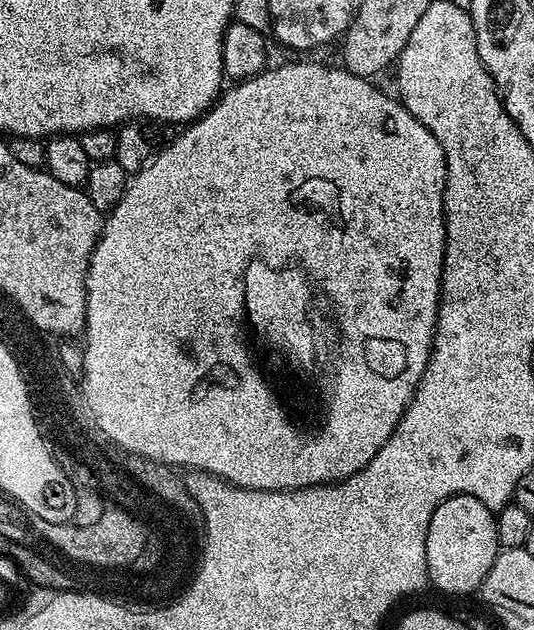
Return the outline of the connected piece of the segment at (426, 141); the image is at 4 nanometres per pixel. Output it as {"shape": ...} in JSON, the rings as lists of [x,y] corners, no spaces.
{"shape":[[[293,61],[293,62],[291,62],[291,63],[290,63],[290,65],[281,65],[281,66],[279,66],[279,67],[278,67],[278,69],[272,69],[272,67],[269,67],[269,68],[266,68],[266,69],[265,69],[265,70],[264,70],[264,71],[262,71],[262,72],[259,72],[259,73],[257,73],[257,74],[256,74],[256,75],[254,75],[254,77],[251,77],[251,78],[249,78],[249,80],[247,80],[247,81],[243,81],[243,82],[240,82],[240,83],[237,83],[237,84],[234,84],[234,85],[233,85],[233,86],[232,86],[232,87],[229,87],[229,88],[233,88],[233,89],[229,89],[229,88],[226,88],[226,89],[225,89],[225,90],[224,90],[224,92],[222,92],[222,93],[221,93],[221,94],[220,94],[220,96],[218,96],[218,98],[217,98],[217,100],[216,100],[216,101],[214,101],[214,102],[213,102],[213,104],[212,104],[212,105],[210,105],[210,106],[209,106],[209,108],[208,108],[208,109],[206,109],[206,110],[205,110],[205,112],[204,112],[204,113],[202,113],[202,114],[201,114],[201,116],[200,116],[200,117],[198,117],[198,118],[197,118],[197,120],[196,120],[196,121],[194,121],[194,122],[192,122],[192,124],[190,124],[190,125],[189,125],[189,126],[188,126],[188,127],[185,127],[185,128],[182,128],[182,129],[181,129],[181,130],[180,130],[180,132],[181,132],[181,131],[182,131],[182,133],[181,133],[181,134],[179,134],[179,135],[178,135],[178,137],[177,137],[177,138],[175,138],[175,139],[174,139],[174,141],[173,141],[173,142],[171,142],[171,143],[170,143],[170,145],[169,145],[169,142],[168,142],[168,144],[166,144],[166,145],[165,145],[165,146],[164,146],[164,148],[162,148],[162,150],[161,150],[161,152],[160,152],[160,153],[158,153],[158,154],[157,154],[157,156],[156,156],[156,157],[154,157],[154,158],[153,158],[153,160],[152,160],[152,161],[150,161],[150,162],[149,162],[149,164],[148,164],[148,165],[144,165],[144,167],[143,167],[143,168],[141,168],[141,169],[140,169],[140,171],[138,171],[138,172],[137,172],[137,173],[134,173],[134,174],[132,174],[132,176],[130,176],[130,177],[129,177],[129,178],[128,178],[128,181],[127,181],[127,184],[126,184],[126,187],[125,187],[125,194],[124,194],[124,195],[123,195],[123,199],[121,199],[121,200],[120,200],[120,201],[119,201],[119,203],[118,203],[118,204],[117,204],[117,205],[116,205],[116,206],[115,206],[115,208],[113,208],[113,209],[112,209],[112,210],[111,210],[111,211],[110,211],[110,212],[109,212],[109,213],[108,213],[108,215],[107,215],[107,216],[106,216],[106,217],[105,217],[105,218],[104,218],[104,221],[103,221],[103,228],[102,228],[102,231],[101,231],[101,237],[100,237],[100,239],[99,239],[99,240],[97,240],[97,245],[96,245],[96,246],[95,246],[95,247],[94,247],[94,248],[93,248],[93,253],[92,253],[92,254],[91,254],[91,256],[90,256],[90,257],[89,257],[89,274],[88,274],[88,275],[87,275],[87,279],[86,279],[86,280],[85,280],[85,338],[84,338],[84,343],[85,343],[85,354],[84,354],[84,355],[83,355],[83,367],[84,367],[84,368],[85,368],[85,370],[84,370],[84,371],[83,371],[83,373],[82,373],[82,377],[81,377],[81,380],[80,380],[80,389],[81,389],[81,392],[84,392],[84,391],[86,391],[86,390],[87,390],[87,389],[89,389],[89,403],[88,403],[88,405],[93,405],[93,412],[91,412],[91,413],[97,413],[97,420],[96,420],[96,421],[101,421],[101,425],[105,425],[105,431],[104,431],[104,433],[102,433],[102,434],[101,434],[101,437],[102,437],[102,438],[104,438],[104,440],[105,440],[105,441],[106,441],[106,442],[109,442],[109,441],[114,441],[114,443],[115,443],[115,444],[117,444],[117,445],[118,445],[118,447],[119,447],[119,448],[121,448],[121,449],[125,449],[125,450],[124,450],[124,452],[125,452],[125,453],[126,453],[126,454],[131,454],[131,453],[134,453],[134,454],[135,454],[135,455],[139,455],[139,456],[140,456],[140,457],[146,457],[146,458],[147,458],[147,459],[151,459],[151,460],[152,460],[152,461],[157,461],[157,462],[158,462],[158,463],[160,463],[160,464],[161,464],[161,465],[167,465],[167,466],[170,466],[170,467],[173,467],[173,457],[169,457],[169,453],[177,453],[177,457],[181,457],[181,453],[185,453],[185,457],[201,457],[201,461],[185,461],[185,462],[184,462],[184,463],[183,463],[183,464],[181,464],[181,466],[180,466],[180,468],[181,468],[181,469],[182,469],[182,470],[185,470],[185,471],[196,471],[196,472],[199,472],[199,473],[210,473],[210,475],[211,475],[211,476],[213,476],[213,477],[220,477],[220,478],[221,478],[221,480],[223,480],[223,481],[228,481],[228,482],[229,482],[229,484],[230,484],[230,485],[237,485],[237,486],[239,486],[239,488],[241,488],[241,489],[272,489],[272,490],[274,490],[274,491],[288,491],[288,490],[290,490],[290,489],[296,489],[296,488],[298,488],[298,489],[306,489],[306,488],[307,488],[307,487],[311,487],[311,486],[312,486],[312,485],[331,485],[331,484],[334,484],[334,483],[336,483],[336,482],[339,482],[339,481],[346,481],[346,480],[347,480],[347,479],[348,479],[348,477],[350,477],[350,476],[351,476],[351,475],[355,475],[355,474],[356,474],[356,473],[357,473],[357,472],[359,472],[359,471],[360,471],[360,470],[361,470],[361,469],[362,469],[362,468],[363,468],[363,467],[367,467],[367,463],[371,463],[371,459],[372,459],[372,458],[373,458],[373,456],[375,456],[375,454],[377,454],[377,452],[378,452],[378,451],[379,451],[379,447],[383,447],[383,443],[387,443],[387,439],[391,439],[391,435],[392,435],[392,434],[393,434],[393,432],[394,432],[394,431],[395,431],[395,427],[396,427],[396,426],[397,426],[397,424],[399,424],[399,423],[400,423],[400,422],[401,422],[401,417],[402,417],[402,415],[403,415],[403,414],[404,414],[404,413],[405,413],[405,409],[406,409],[406,408],[407,408],[407,406],[408,406],[408,405],[409,405],[409,404],[410,404],[410,403],[411,403],[411,399],[412,399],[412,398],[413,398],[413,396],[414,396],[414,395],[415,395],[415,391],[416,391],[416,390],[417,390],[417,384],[418,384],[418,383],[420,383],[420,381],[421,381],[421,376],[422,376],[422,375],[424,375],[424,373],[425,373],[425,368],[426,368],[426,367],[427,367],[427,363],[428,363],[428,362],[429,362],[429,356],[430,356],[430,355],[431,355],[431,351],[432,351],[432,350],[433,350],[433,333],[434,333],[434,332],[435,332],[435,330],[437,330],[437,312],[438,312],[438,311],[439,311],[439,307],[440,307],[440,306],[441,306],[441,280],[442,280],[442,279],[443,279],[443,271],[444,271],[444,270],[445,270],[445,156],[444,156],[444,155],[443,155],[443,147],[442,147],[442,146],[441,146],[441,144],[440,144],[440,143],[439,143],[439,139],[435,139],[435,135],[434,135],[434,134],[433,134],[433,133],[432,133],[432,132],[431,132],[431,131],[427,131],[427,127],[423,127],[423,123],[419,123],[419,119],[415,119],[415,115],[411,115],[411,111],[407,111],[407,110],[406,110],[406,109],[405,109],[405,106],[404,106],[404,105],[402,105],[402,104],[401,104],[401,102],[400,102],[400,100],[398,100],[398,98],[397,98],[397,97],[396,97],[396,96],[393,96],[393,97],[388,97],[388,95],[387,95],[387,94],[385,94],[385,93],[384,93],[384,91],[383,91],[383,90],[381,90],[381,89],[376,89],[376,87],[375,87],[375,86],[373,86],[373,84],[374,84],[374,82],[373,82],[373,81],[372,81],[372,80],[369,80],[369,79],[366,79],[366,78],[364,78],[364,77],[360,77],[360,76],[359,76],[359,75],[351,75],[351,74],[350,74],[350,73],[349,73],[349,72],[347,72],[347,70],[345,70],[345,69],[344,69],[344,68],[343,68],[343,67],[338,67],[338,66],[337,66],[337,69],[336,69],[336,67],[335,67],[335,66],[333,66],[333,65],[316,65],[316,63],[315,63],[315,62],[313,62],[313,61]]]}

